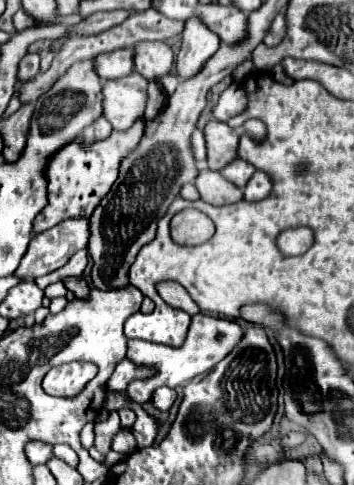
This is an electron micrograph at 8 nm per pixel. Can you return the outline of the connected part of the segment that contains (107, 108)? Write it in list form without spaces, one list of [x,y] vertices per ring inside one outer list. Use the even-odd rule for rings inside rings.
[[[136,72],[102,84],[104,118],[114,130],[128,130],[144,114],[146,86],[148,80]]]

